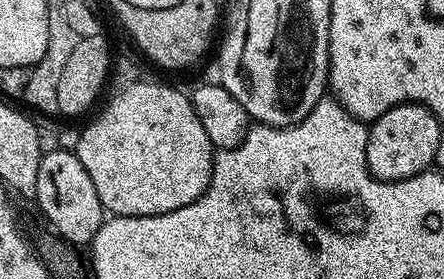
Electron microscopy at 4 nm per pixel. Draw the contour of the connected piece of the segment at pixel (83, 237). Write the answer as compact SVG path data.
M61 149L47 150L36 173L34 199L42 215L54 226L55 236L61 237L75 248L85 248L96 237L104 222L104 208L100 197L96 197L96 185L88 177L88 169L80 165L77 154Z

